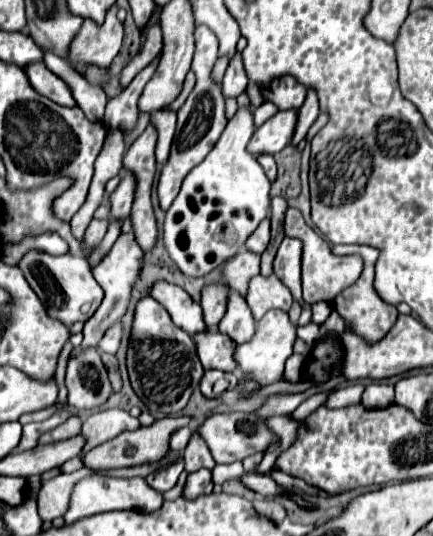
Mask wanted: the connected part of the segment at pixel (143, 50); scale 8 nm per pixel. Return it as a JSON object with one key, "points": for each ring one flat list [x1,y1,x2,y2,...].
{"points":[[154,22,150,26,144,26,142,30,146,30,146,40,144,44,138,48,136,56,132,56,128,60,128,64,122,68,122,74,120,74,120,84,122,88,126,88,132,78,144,70,146,66,150,66,162,52,162,30,160,30,160,22]]}

